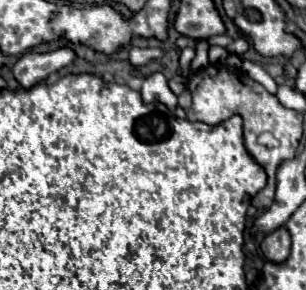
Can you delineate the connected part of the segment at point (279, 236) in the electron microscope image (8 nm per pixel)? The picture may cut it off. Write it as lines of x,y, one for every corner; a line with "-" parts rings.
280,227
272,233
268,233
264,237
264,241
260,243
260,249
268,261
274,261
274,263
286,261
286,257
290,255
290,233
288,233
288,229

